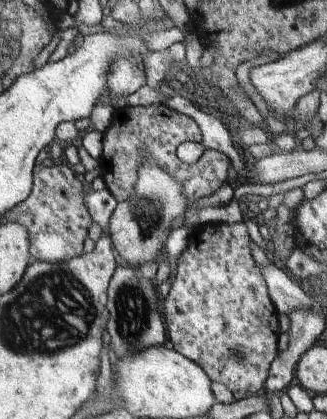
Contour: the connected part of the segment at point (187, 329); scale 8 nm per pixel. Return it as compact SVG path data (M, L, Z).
M245 220L194 225L164 303L173 347L198 362L213 382L223 383L240 396L263 392L268 365L276 357L278 329Z

